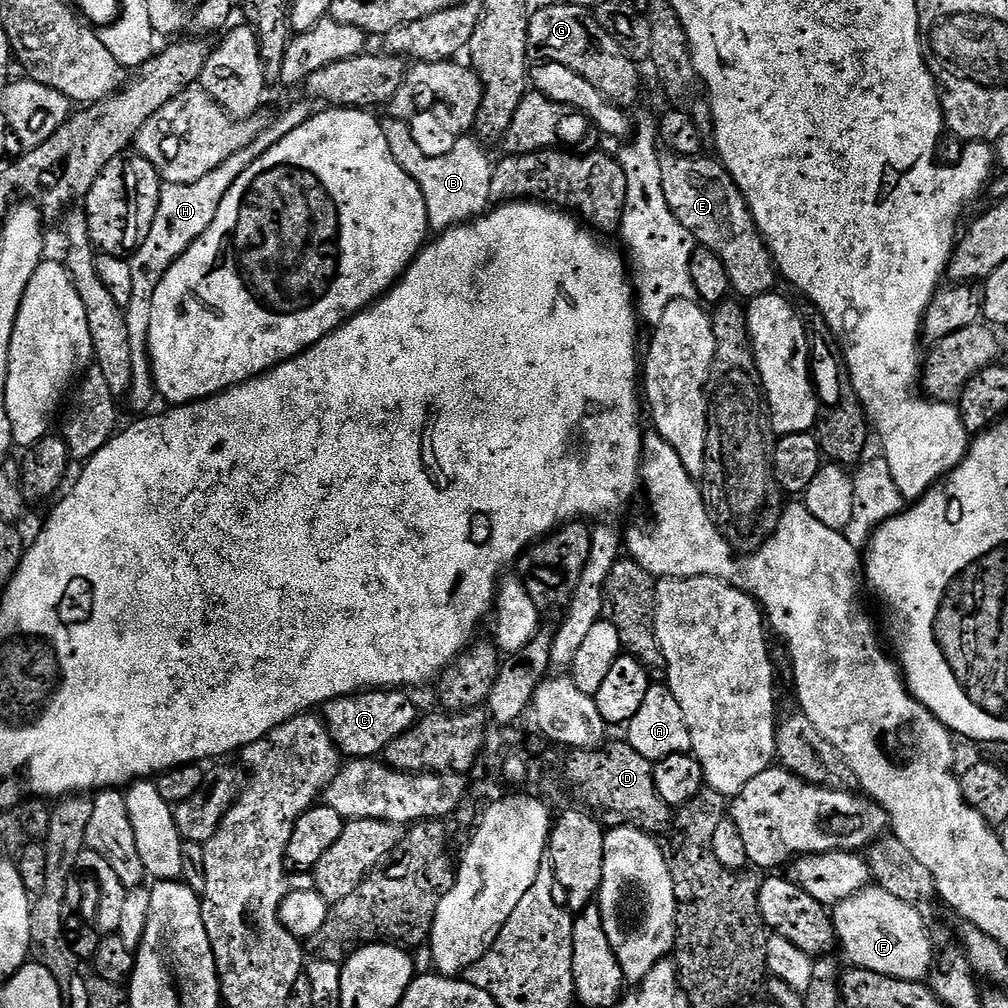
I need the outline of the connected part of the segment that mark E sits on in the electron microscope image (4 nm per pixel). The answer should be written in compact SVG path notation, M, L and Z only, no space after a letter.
M665 151L660 157L662 170L662 188L665 191L666 202L669 203L669 210L674 213L678 222L690 230L701 249L714 253L721 260L725 267L728 280L731 284L731 291L737 292L743 298L753 296L765 296L777 286L778 273L776 263L772 261L772 252L768 249L756 223L752 221L752 211L748 209L744 195L738 190L734 178L724 169L719 159L704 160L694 156L678 156L674 152Z

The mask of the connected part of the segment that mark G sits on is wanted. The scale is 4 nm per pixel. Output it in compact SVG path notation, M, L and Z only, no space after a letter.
M582 5L546 6L528 18L528 54L533 61L561 64L574 70L590 86L625 110L640 96L640 72L637 61L631 60L618 42L596 20L595 15Z

